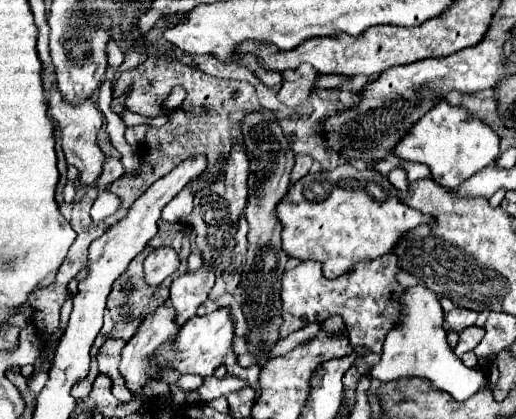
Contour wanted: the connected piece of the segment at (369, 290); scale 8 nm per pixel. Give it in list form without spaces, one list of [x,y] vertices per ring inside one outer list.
[[[384,254],[384,258],[376,258],[372,262],[358,262],[350,268],[350,272],[334,280],[326,280],[320,274],[318,262],[300,262],[282,276],[282,306],[288,318],[284,318],[280,334],[288,336],[308,322],[324,322],[330,314],[340,314],[350,332],[352,346],[368,346],[372,352],[380,354],[388,330],[400,316],[398,296],[402,288],[394,278],[398,272],[400,268],[396,266],[394,254]]]

